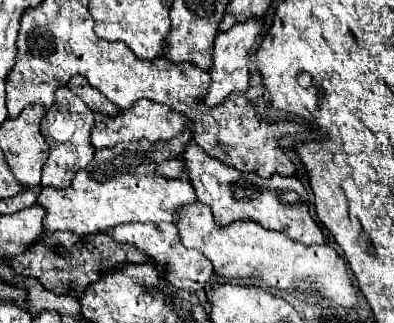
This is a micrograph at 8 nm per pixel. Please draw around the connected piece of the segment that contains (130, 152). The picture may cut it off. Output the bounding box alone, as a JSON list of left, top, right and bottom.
[37,129,197,235]

